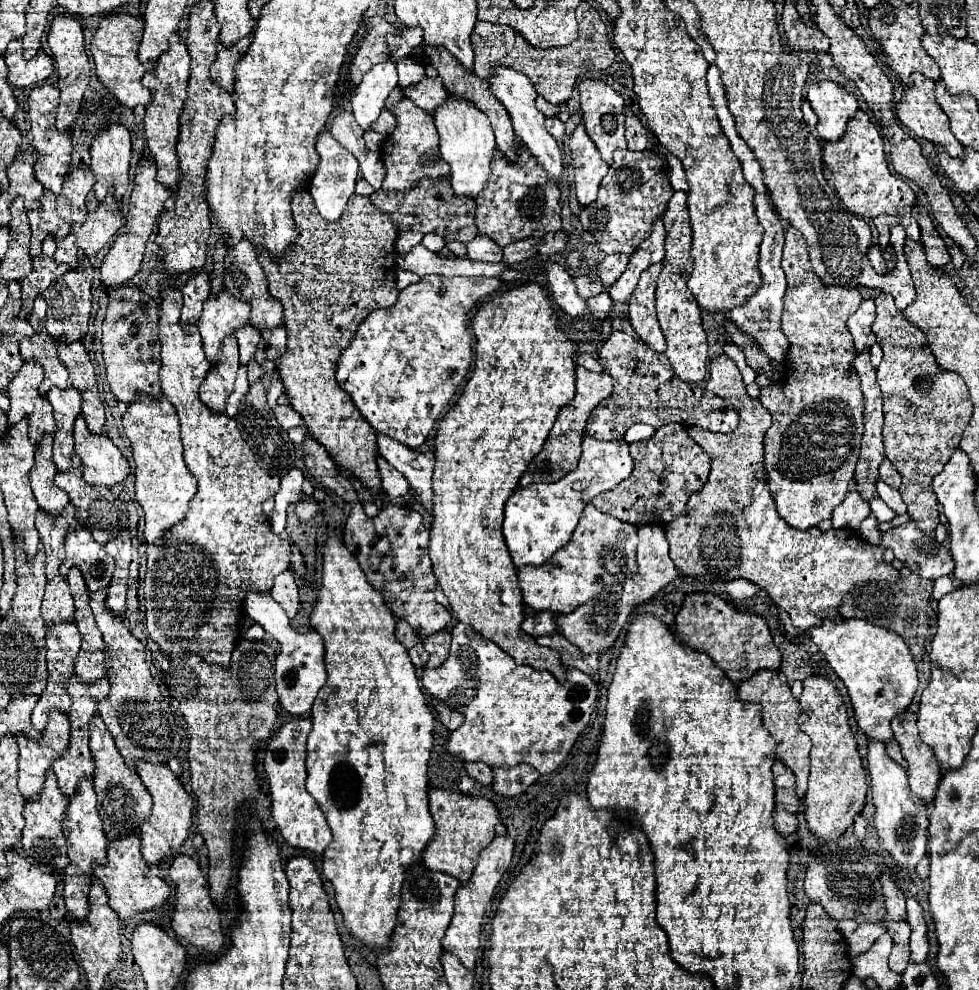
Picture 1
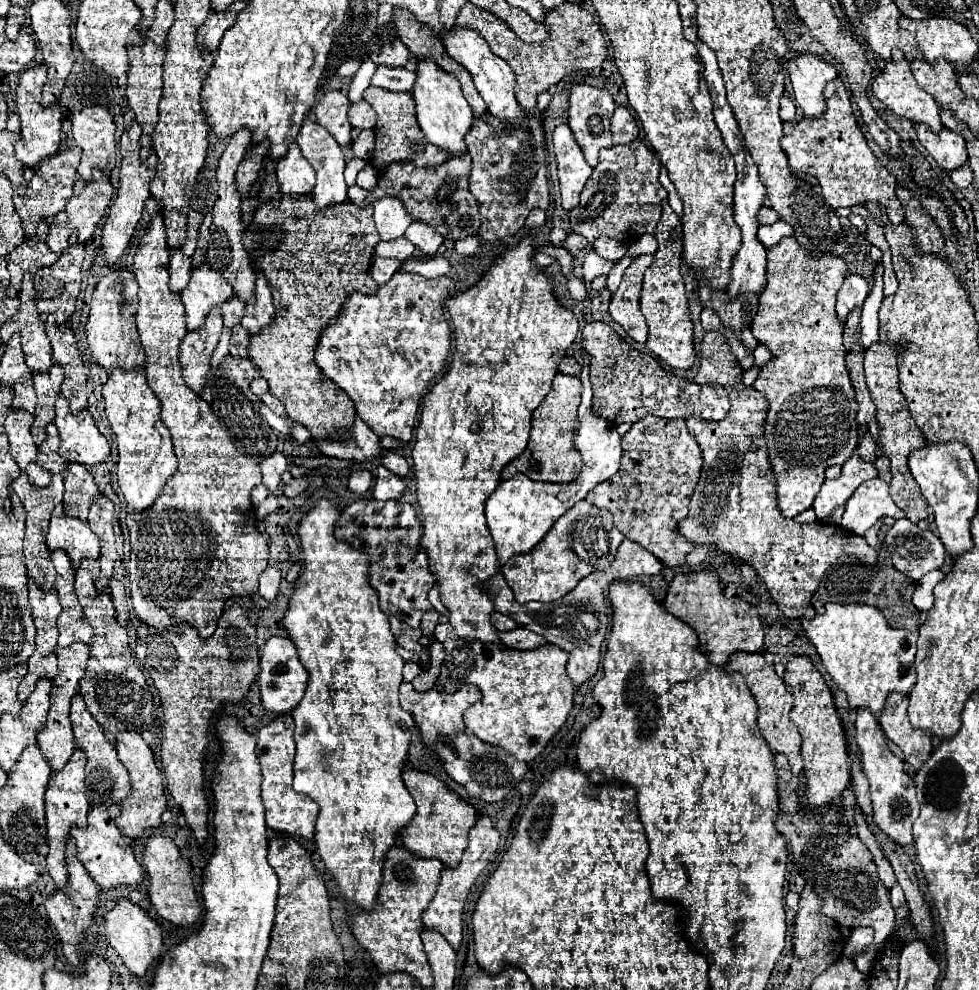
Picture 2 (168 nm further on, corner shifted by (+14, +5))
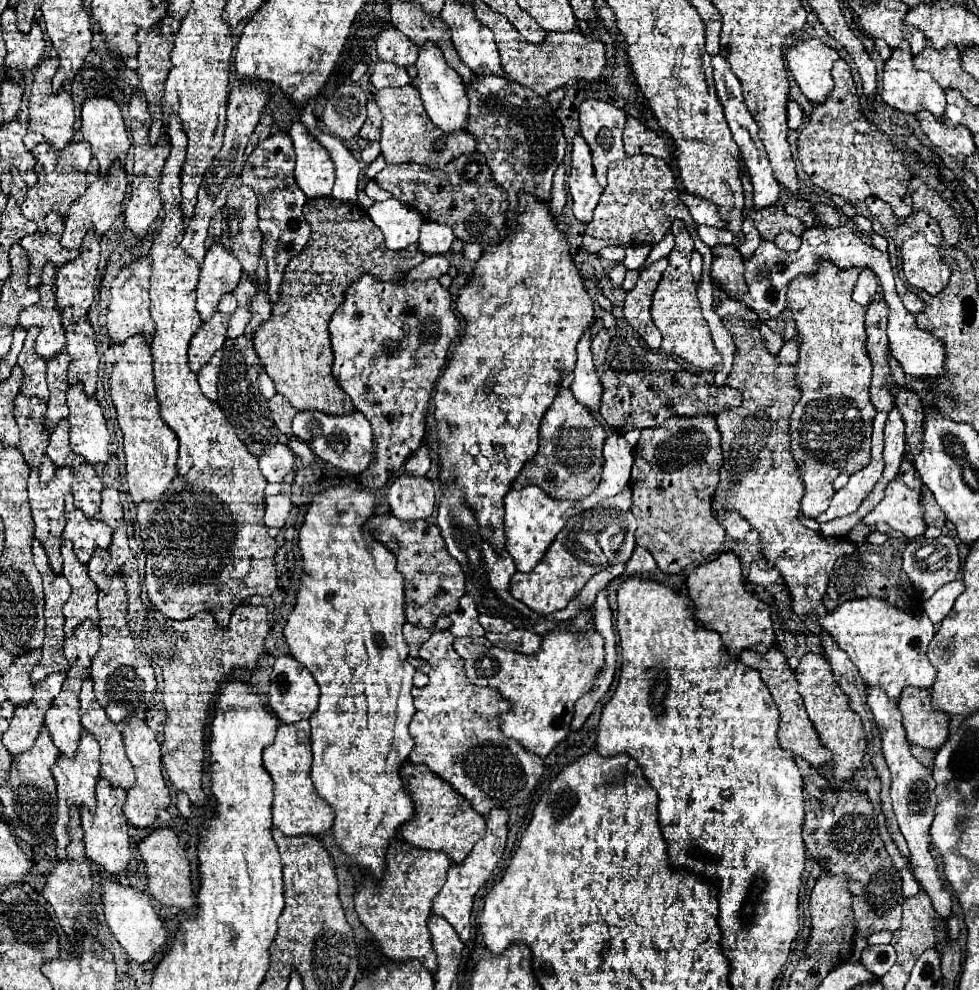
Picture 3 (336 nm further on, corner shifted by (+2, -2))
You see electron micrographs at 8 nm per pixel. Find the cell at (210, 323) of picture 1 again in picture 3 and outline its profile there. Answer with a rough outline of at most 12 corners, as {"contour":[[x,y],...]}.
{"contour":[[219,243],[207,251],[197,285],[201,321],[237,289],[241,263]]}

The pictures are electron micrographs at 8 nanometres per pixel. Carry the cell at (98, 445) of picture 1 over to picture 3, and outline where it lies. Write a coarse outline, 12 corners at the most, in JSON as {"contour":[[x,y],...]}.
{"contour":[[67,391],[71,451],[109,459],[111,437],[97,399]]}

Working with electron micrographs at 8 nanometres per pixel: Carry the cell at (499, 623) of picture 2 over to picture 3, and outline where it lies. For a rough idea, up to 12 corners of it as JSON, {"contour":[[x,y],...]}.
{"contour":[[479,617],[487,633],[511,633],[513,625],[497,617]]}

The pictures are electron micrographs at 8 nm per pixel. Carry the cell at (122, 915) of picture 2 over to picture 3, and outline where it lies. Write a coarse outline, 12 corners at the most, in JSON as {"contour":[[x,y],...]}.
{"contour":[[103,881],[111,933],[143,965],[169,935],[145,893]]}

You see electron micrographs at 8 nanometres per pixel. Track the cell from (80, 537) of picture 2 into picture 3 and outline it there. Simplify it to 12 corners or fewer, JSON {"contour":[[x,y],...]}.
{"contour":[[65,497],[63,539],[87,565],[95,549],[109,549],[113,531]]}

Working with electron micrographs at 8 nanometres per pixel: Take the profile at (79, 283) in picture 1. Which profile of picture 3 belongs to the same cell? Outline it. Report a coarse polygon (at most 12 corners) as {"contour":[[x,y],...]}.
{"contour":[[99,239],[57,273],[57,309],[85,317],[95,293]]}

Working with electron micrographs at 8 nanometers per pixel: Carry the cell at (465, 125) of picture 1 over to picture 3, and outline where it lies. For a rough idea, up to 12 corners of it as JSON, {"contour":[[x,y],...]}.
{"contour":[[435,45],[419,49],[417,89],[433,125],[463,131],[469,97]]}

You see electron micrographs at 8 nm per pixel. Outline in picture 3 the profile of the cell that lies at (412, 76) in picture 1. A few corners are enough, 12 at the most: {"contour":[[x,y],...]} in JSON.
{"contour":[[387,29],[377,39],[381,61],[415,65],[419,47],[401,31]]}

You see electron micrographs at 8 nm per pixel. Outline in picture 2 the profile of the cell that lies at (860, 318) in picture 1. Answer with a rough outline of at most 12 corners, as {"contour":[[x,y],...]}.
{"contour":[[847,274],[837,294],[837,314],[865,302],[869,284],[859,274]]}

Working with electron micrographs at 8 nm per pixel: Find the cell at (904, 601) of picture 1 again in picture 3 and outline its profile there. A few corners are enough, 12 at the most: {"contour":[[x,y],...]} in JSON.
{"contour":[[863,543],[841,557],[823,603],[827,613],[855,597],[911,613],[921,595],[901,567],[905,543]]}

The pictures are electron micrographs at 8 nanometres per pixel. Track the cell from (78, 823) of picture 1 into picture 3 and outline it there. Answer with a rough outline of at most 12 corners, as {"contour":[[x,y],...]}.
{"contour":[[81,735],[53,767],[57,857],[69,845],[69,809],[95,809],[99,745]]}

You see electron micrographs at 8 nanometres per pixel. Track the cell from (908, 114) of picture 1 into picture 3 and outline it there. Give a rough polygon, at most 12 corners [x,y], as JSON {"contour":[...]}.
{"contour":[[909,45],[885,63],[881,97],[901,113],[945,113],[943,89]]}

